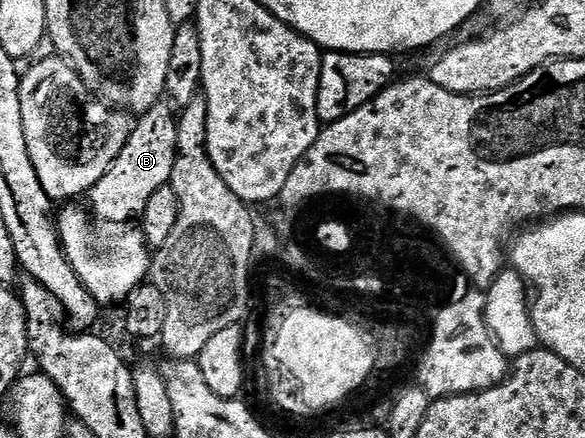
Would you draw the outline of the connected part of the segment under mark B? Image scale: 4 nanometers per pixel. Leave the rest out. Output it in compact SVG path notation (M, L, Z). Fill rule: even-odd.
M162 103L136 120L123 151L119 151L107 175L103 175L87 194L88 208L98 222L110 221L113 225L124 226L129 223L124 221L140 218L147 207L147 199L151 199L159 187L169 184L177 158L177 119L174 106Z

